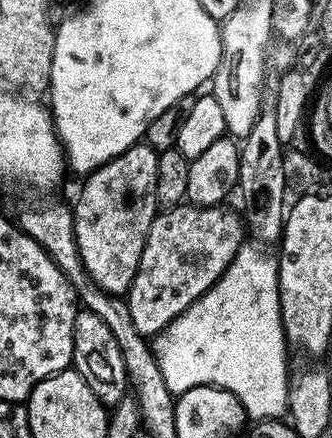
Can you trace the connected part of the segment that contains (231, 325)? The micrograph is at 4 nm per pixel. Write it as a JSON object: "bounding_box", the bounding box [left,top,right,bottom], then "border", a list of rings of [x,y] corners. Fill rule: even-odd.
{"bounding_box":[152,244,291,420],"border":[[[257,244],[242,245],[223,276],[199,300],[195,300],[160,334],[152,339],[153,353],[167,380],[167,388],[180,396],[196,386],[218,386],[233,393],[253,420],[281,420],[289,413],[291,369],[285,363],[285,329],[281,323],[277,258]]]}

